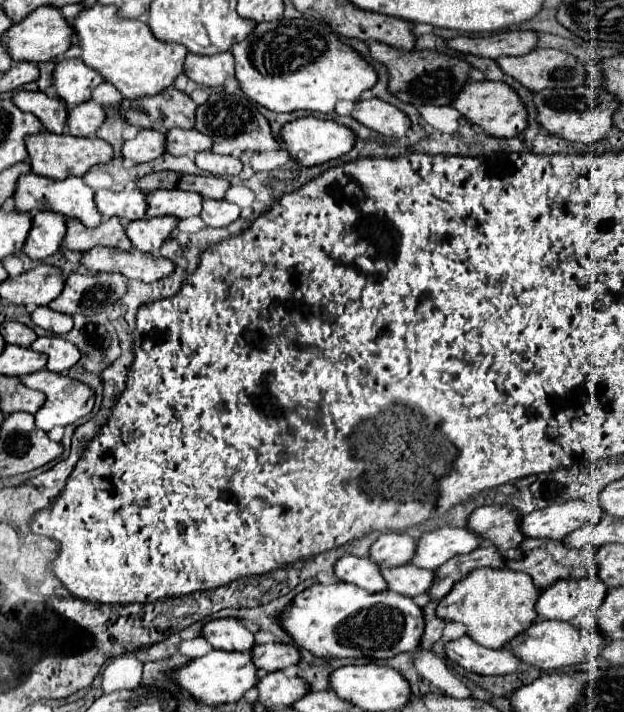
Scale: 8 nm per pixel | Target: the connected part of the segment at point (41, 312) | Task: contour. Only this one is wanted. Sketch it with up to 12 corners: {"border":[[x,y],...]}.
{"border":[[37,307],[31,319],[55,333],[73,329],[73,317],[51,307]]}

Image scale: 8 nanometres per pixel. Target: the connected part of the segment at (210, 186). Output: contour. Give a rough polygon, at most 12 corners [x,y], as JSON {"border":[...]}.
{"border":[[183,175],[177,189],[223,199],[229,181],[215,175]]}

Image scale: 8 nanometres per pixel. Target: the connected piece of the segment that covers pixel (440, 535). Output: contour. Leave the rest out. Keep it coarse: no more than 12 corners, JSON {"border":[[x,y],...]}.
{"border":[[441,527],[417,541],[411,565],[433,571],[483,537]]}

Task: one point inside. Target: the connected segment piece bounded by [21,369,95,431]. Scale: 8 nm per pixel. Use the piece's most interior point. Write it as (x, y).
(68, 400)

